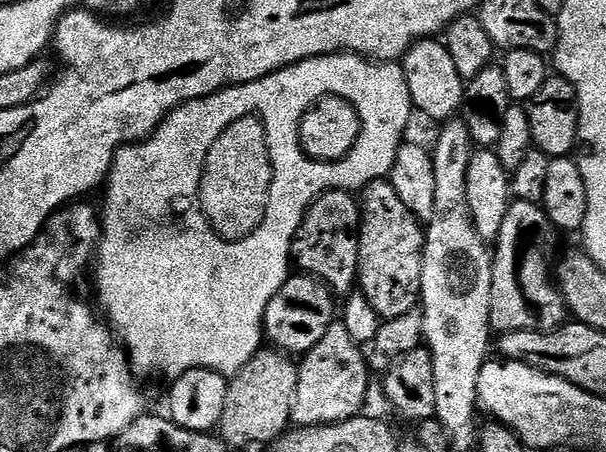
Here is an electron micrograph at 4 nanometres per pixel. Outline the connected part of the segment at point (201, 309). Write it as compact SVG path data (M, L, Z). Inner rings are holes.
M333 54L330 56L315 56L309 60L303 60L297 64L292 64L288 68L278 70L269 76L258 78L254 82L245 84L235 84L233 88L224 88L220 92L215 92L209 96L203 96L197 100L186 102L181 108L176 108L168 117L156 128L156 133L141 140L139 144L125 144L123 148L116 151L116 157L112 160L112 168L108 172L108 179L104 192L104 208L102 207L102 231L100 242L94 257L94 272L96 268L96 296L100 299L99 307L104 307L103 315L107 323L114 329L115 335L122 341L126 349L132 371L137 377L156 376L161 372L167 378L181 376L186 370L195 368L209 368L215 372L223 372L225 376L231 378L254 358L256 353L261 351L264 335L264 315L266 306L270 306L270 298L282 290L282 286L288 281L290 275L290 261L292 259L292 239L296 236L296 231L300 229L300 223L307 208L313 200L318 199L324 192L333 190L361 190L366 187L371 180L382 180L392 175L392 167L396 161L396 155L400 145L405 143L404 131L408 128L408 123L414 117L412 99L410 98L410 86L406 86L406 74L403 67L396 62L373 62L365 57L355 54ZM323 95L348 96L349 104L356 104L360 108L360 116L364 116L364 136L360 136L360 144L356 144L356 152L344 160L344 164L331 164L330 161L314 160L304 151L302 143L302 133L299 124L306 120L308 111L319 103ZM257 115L266 130L268 139L268 149L270 150L270 162L272 163L272 185L268 195L268 205L266 214L262 218L260 225L242 240L224 240L208 224L207 217L200 206L198 193L202 182L202 170L206 162L206 154L210 154L210 146L238 118L243 116Z

